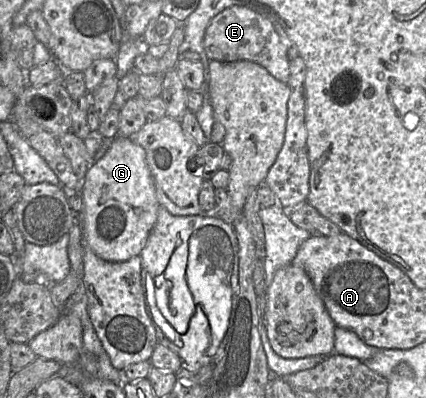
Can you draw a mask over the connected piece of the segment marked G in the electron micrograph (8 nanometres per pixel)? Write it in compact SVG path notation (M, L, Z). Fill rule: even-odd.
M118 135L105 155L92 164L82 186L82 234L87 246L108 262L139 256L147 243L160 204L145 150L131 138Z

